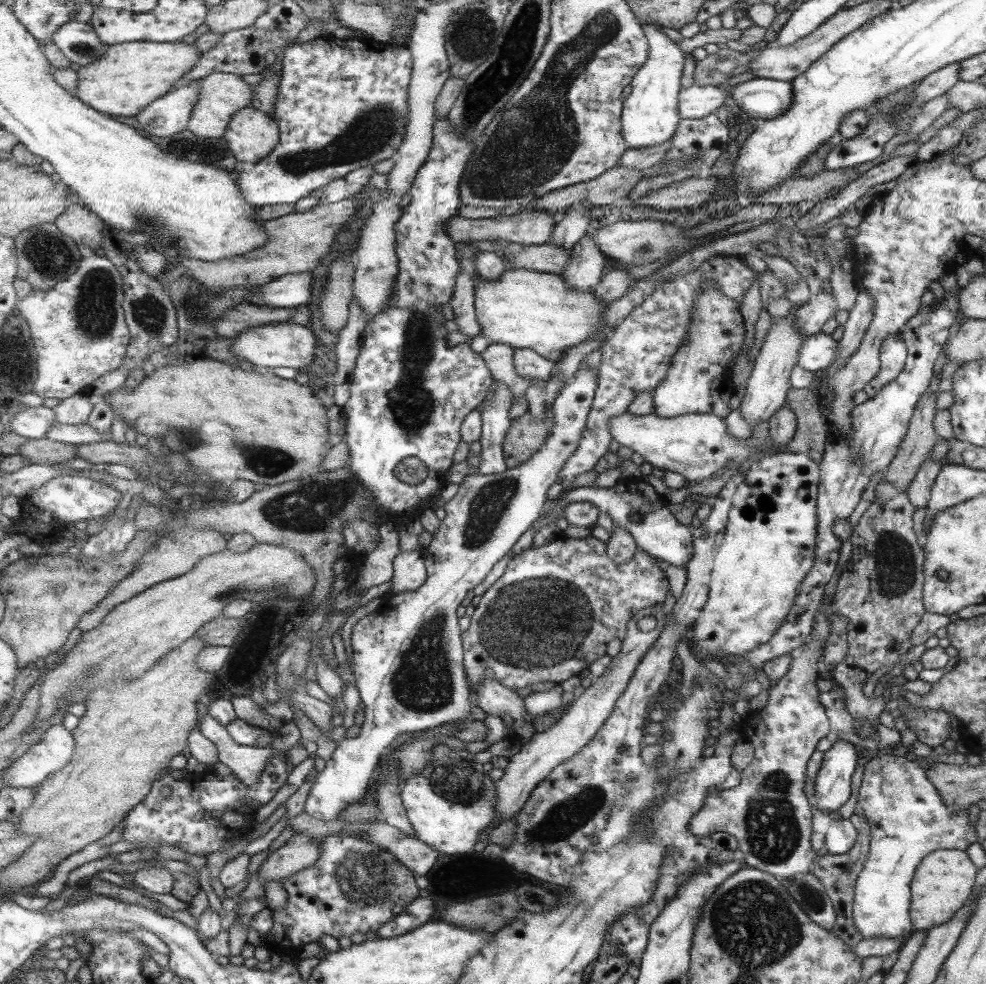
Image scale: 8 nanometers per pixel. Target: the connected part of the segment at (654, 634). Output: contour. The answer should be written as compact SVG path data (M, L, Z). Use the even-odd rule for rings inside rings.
M646 607L638 611L638 614L630 619L629 632L622 641L622 649L618 655L612 657L612 663L610 663L608 669L600 677L594 678L592 685L558 714L560 718L556 724L545 732L536 732L530 741L522 744L518 754L509 758L509 764L504 768L504 775L496 781L499 822L504 822L518 815L525 803L528 802L537 784L545 779L558 765L564 764L566 760L573 759L605 727L614 708L617 707L616 700L621 699L621 695L629 687L642 656L657 642L658 636L661 636L666 620L667 618L664 618L660 607ZM644 616L654 616L656 618L657 623L653 630L642 632L638 628L638 620L644 618Z

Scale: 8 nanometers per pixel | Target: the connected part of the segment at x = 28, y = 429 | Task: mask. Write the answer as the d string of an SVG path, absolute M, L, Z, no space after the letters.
M45 405L28 407L28 410L18 411L18 415L12 419L12 430L28 439L40 440L48 437L56 421L58 421L58 412L54 408Z

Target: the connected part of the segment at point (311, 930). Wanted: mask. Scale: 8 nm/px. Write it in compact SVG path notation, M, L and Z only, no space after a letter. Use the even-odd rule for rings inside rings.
M343 831L318 839L318 851L320 858L312 866L296 871L282 880L281 884L288 893L288 900L282 910L272 910L273 926L264 938L269 950L280 957L285 954L298 954L305 944L320 942L322 935L339 939L342 936L350 937L356 932L377 932L419 897L419 888L414 879L415 872L406 868L390 850L382 846L372 844L360 836L350 836Z

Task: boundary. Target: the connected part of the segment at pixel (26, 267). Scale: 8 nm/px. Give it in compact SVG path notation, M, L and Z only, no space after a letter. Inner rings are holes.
M55 223L42 224L22 232L17 239L17 248L20 250L19 277L32 284L34 289L43 291L50 291L58 283L69 280L78 273L78 268L84 260L78 242L66 235Z

